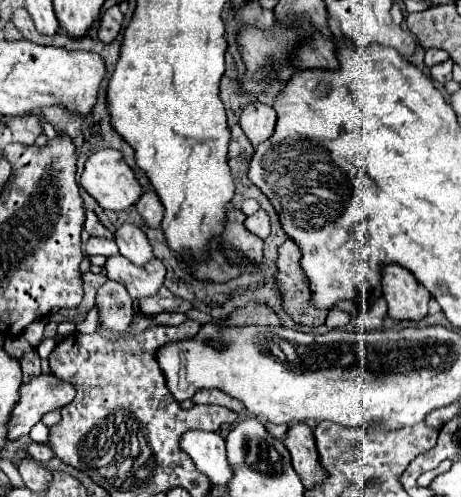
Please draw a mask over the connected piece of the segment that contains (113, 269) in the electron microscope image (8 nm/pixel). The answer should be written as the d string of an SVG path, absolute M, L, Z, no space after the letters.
M122 255L108 257L104 269L106 269L106 277L110 281L122 283L128 289L132 299L156 295L164 283L164 275L166 275L166 269L162 265L162 261L158 261L158 259L148 261L144 267L138 267Z

